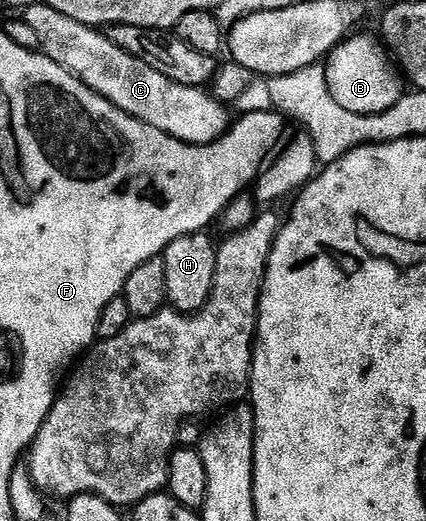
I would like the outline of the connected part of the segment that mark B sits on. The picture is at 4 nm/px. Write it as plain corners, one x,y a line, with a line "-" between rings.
354,34
347,37
328,54
324,65
325,80
332,98
353,114
370,118
381,116
388,108
394,107
404,93
401,71
375,35
372,37

